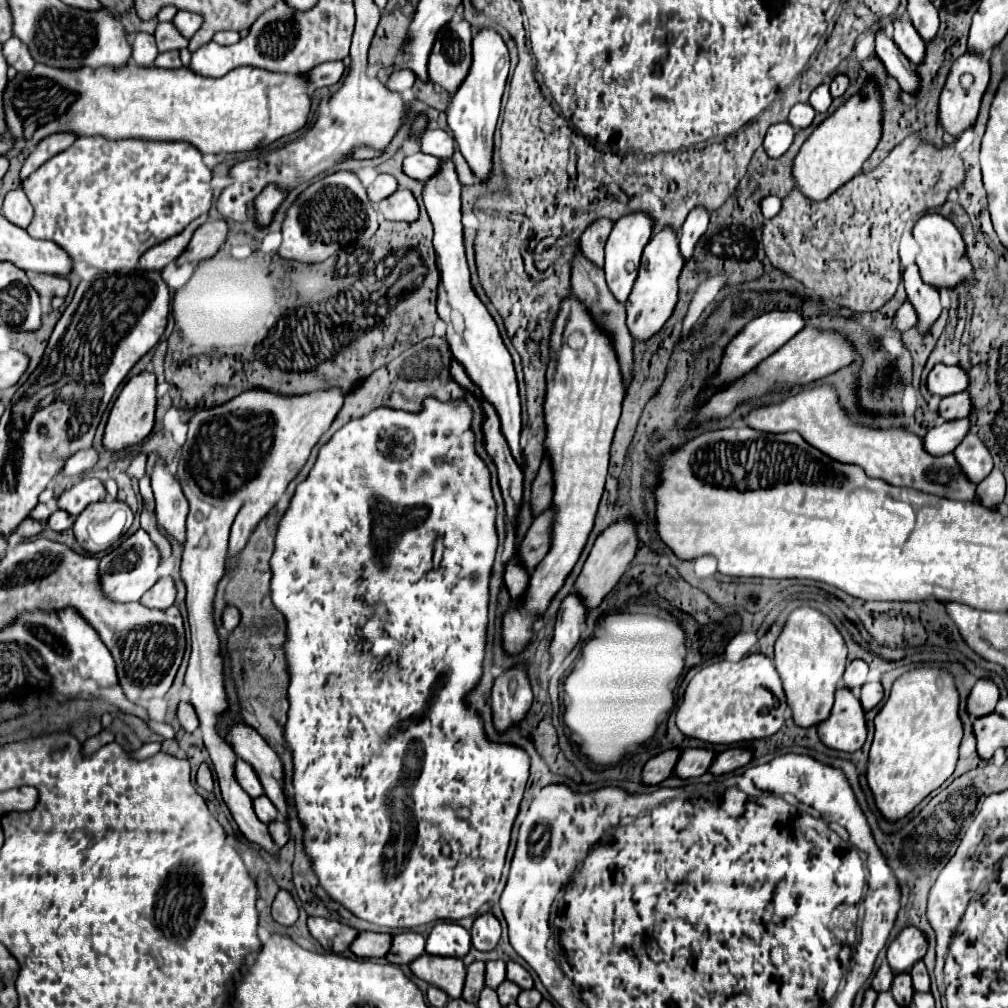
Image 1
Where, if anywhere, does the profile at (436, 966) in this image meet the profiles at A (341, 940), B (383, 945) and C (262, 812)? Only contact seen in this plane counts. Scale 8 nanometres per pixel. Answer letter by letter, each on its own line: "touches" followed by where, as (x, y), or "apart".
A: apart
B: apart
C: apart

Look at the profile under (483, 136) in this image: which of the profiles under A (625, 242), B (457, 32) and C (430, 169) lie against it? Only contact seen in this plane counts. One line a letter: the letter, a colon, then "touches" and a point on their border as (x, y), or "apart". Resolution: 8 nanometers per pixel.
A: apart
B: touches (470, 67)
C: apart

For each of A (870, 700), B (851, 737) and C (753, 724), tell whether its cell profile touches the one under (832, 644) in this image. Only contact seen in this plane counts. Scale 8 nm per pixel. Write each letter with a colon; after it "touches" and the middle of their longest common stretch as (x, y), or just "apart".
A: apart
B: touches (831, 708)
C: touches (782, 685)

